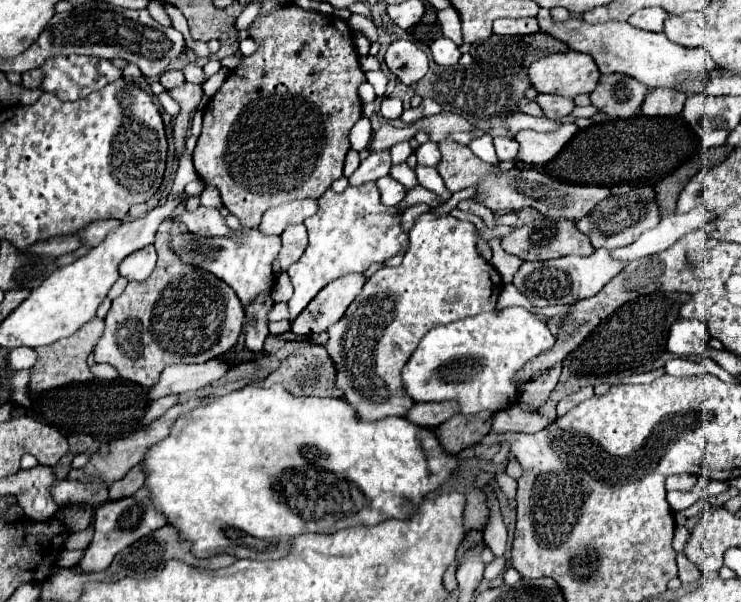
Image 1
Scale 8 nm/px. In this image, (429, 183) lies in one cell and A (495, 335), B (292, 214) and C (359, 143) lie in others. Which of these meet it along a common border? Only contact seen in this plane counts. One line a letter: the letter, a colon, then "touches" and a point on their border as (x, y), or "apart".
A: apart
B: apart
C: apart

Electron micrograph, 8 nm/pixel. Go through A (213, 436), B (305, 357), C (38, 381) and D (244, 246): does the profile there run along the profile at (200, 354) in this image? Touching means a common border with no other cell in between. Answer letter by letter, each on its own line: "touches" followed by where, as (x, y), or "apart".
A: apart
B: apart
C: touches (100, 336)
D: touches (208, 272)

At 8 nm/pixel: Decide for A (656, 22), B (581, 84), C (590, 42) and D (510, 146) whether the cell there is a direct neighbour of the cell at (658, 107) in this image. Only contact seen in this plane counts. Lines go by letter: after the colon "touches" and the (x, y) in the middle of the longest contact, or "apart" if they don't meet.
A: apart
B: apart
C: touches (670, 89)
D: apart

